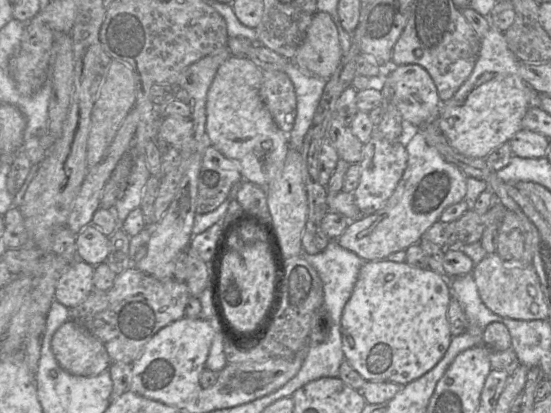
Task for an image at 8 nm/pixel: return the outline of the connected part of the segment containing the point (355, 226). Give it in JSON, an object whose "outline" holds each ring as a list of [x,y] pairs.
{"outline":[[[435,109],[406,145],[407,166],[390,198],[375,213],[349,222],[336,239],[341,247],[364,261],[383,260],[391,253],[406,250],[410,245],[419,243],[425,231],[439,221],[445,208],[465,199],[467,176],[456,165],[447,162],[434,147],[435,138],[441,134],[439,109]]]}

